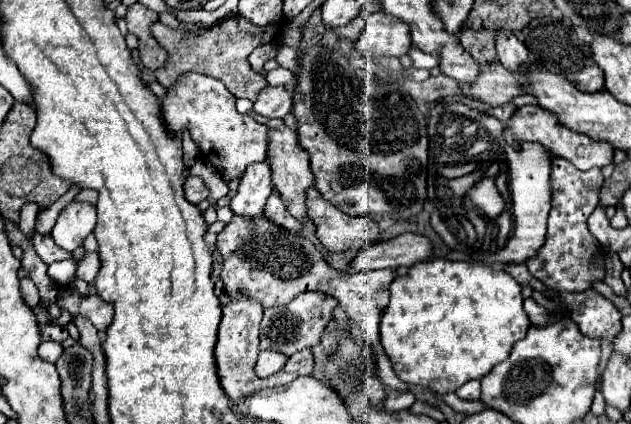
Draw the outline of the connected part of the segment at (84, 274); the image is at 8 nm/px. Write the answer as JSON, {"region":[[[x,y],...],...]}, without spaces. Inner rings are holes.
{"region":[[[86,251],[82,260],[77,264],[76,278],[87,283],[93,282],[100,269],[100,260],[96,252]]]}

